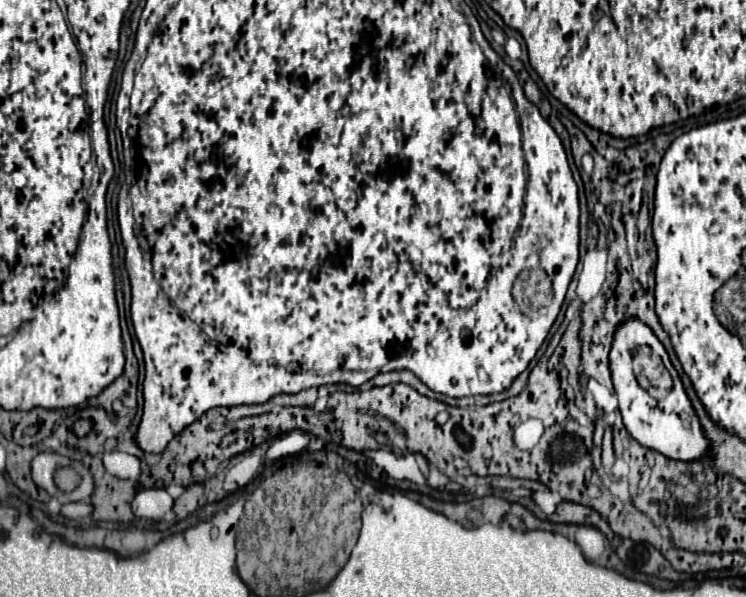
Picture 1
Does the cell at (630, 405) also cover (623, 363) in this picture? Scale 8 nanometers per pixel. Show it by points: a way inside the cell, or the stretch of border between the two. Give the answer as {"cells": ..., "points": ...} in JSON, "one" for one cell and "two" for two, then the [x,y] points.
{"cells":"one","points":[[640,396],[625,391]]}

